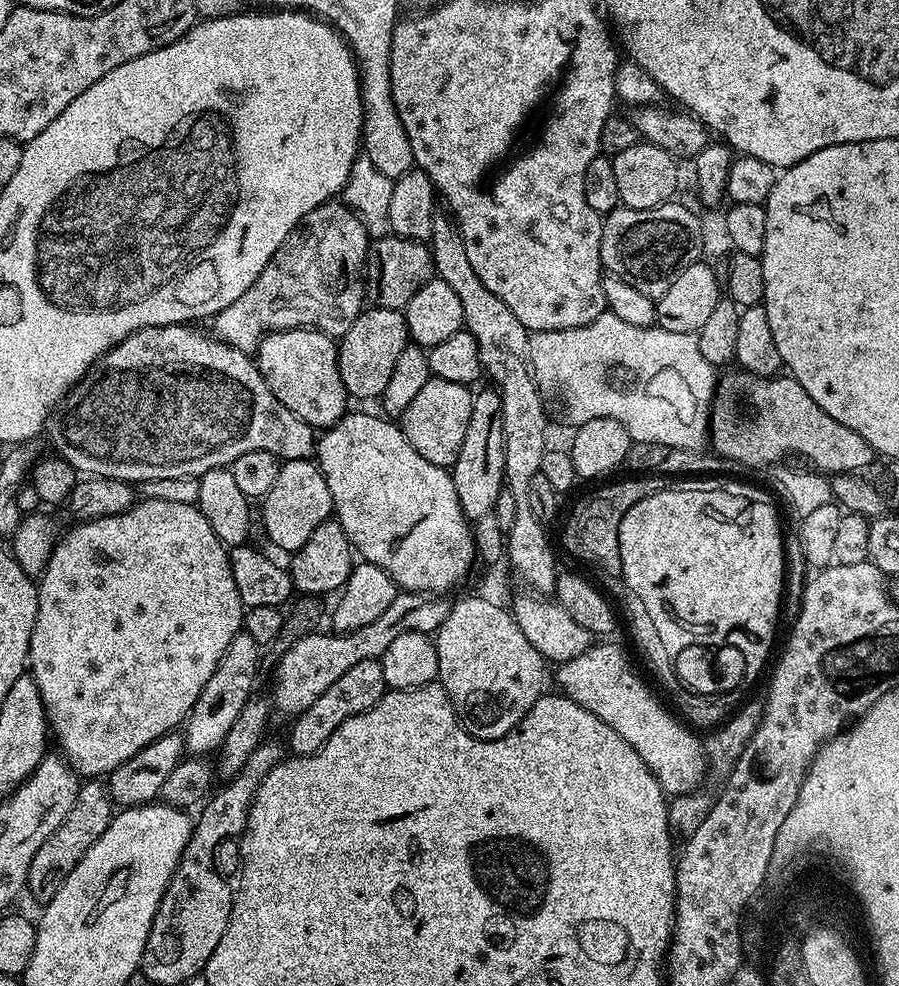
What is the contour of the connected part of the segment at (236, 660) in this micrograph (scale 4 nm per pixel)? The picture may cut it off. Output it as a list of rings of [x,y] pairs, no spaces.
[[[243,630],[233,638],[230,646],[226,646],[214,674],[210,674],[210,682],[206,682],[206,686],[202,686],[202,694],[198,694],[194,706],[188,711],[188,719],[182,725],[184,747],[193,757],[204,758],[209,755],[207,752],[215,753],[226,738],[226,734],[230,734],[230,726],[234,726],[238,714],[242,714],[242,706],[246,706],[246,702],[254,694],[255,688],[252,687],[256,684],[256,667],[260,664],[260,652],[262,652],[261,645],[257,644],[256,640],[250,638],[250,634]]]

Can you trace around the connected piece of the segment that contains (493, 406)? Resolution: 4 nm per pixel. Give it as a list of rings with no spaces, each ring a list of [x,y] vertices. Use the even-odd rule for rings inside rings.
[[[495,390],[476,392],[472,397],[470,426],[466,426],[466,438],[462,450],[458,450],[456,463],[450,469],[454,491],[458,494],[458,506],[464,515],[475,522],[482,514],[493,511],[498,502],[498,494],[504,486],[504,439],[502,438],[502,414],[500,395]]]

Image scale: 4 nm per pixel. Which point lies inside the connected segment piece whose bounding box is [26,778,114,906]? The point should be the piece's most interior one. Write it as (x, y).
(93, 810)

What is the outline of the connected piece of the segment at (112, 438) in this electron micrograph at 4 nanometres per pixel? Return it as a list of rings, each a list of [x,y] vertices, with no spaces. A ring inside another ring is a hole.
[[[171,324],[161,328],[143,328],[134,334],[130,334],[122,342],[118,342],[106,355],[100,357],[89,368],[88,373],[81,378],[68,391],[67,396],[52,409],[46,425],[46,436],[52,439],[55,455],[60,456],[77,473],[87,474],[89,477],[102,479],[116,479],[127,482],[139,482],[141,480],[157,480],[158,478],[182,478],[190,476],[199,478],[215,468],[227,468],[234,462],[234,458],[242,458],[242,454],[250,454],[250,450],[266,450],[266,454],[274,454],[277,460],[303,460],[311,457],[316,450],[317,433],[302,418],[290,414],[278,398],[270,390],[270,386],[264,381],[264,375],[256,367],[256,361],[249,353],[238,350],[234,346],[225,344],[215,335],[203,336],[199,327],[188,324]]]

